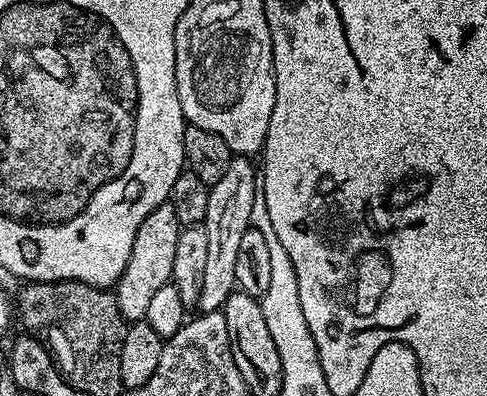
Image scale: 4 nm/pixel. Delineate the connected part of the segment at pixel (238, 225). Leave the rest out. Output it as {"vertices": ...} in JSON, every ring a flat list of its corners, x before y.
{"vertices":[[234,155,227,170,223,170,223,178,210,187,207,214,203,221,207,234,207,263,203,269,203,290,197,299,197,308,201,312,224,309,227,298,237,288,235,258,239,258,239,241,252,225,251,210,259,199,259,176,253,173,253,162]]}

